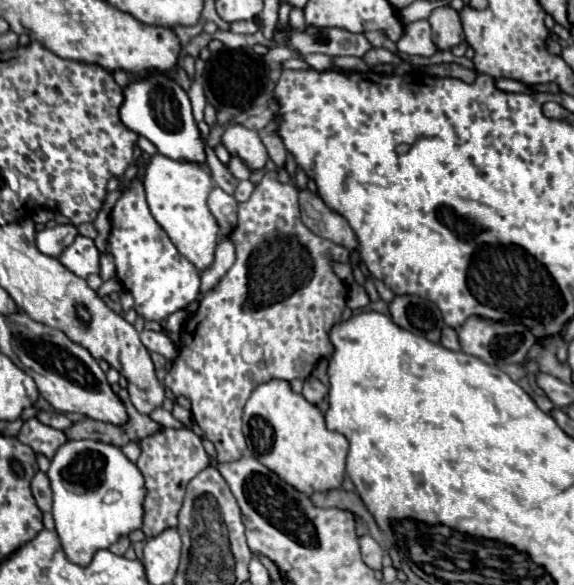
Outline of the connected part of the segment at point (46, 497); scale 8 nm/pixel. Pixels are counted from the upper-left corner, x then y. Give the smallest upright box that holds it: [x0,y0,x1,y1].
[32,472,52,512]

